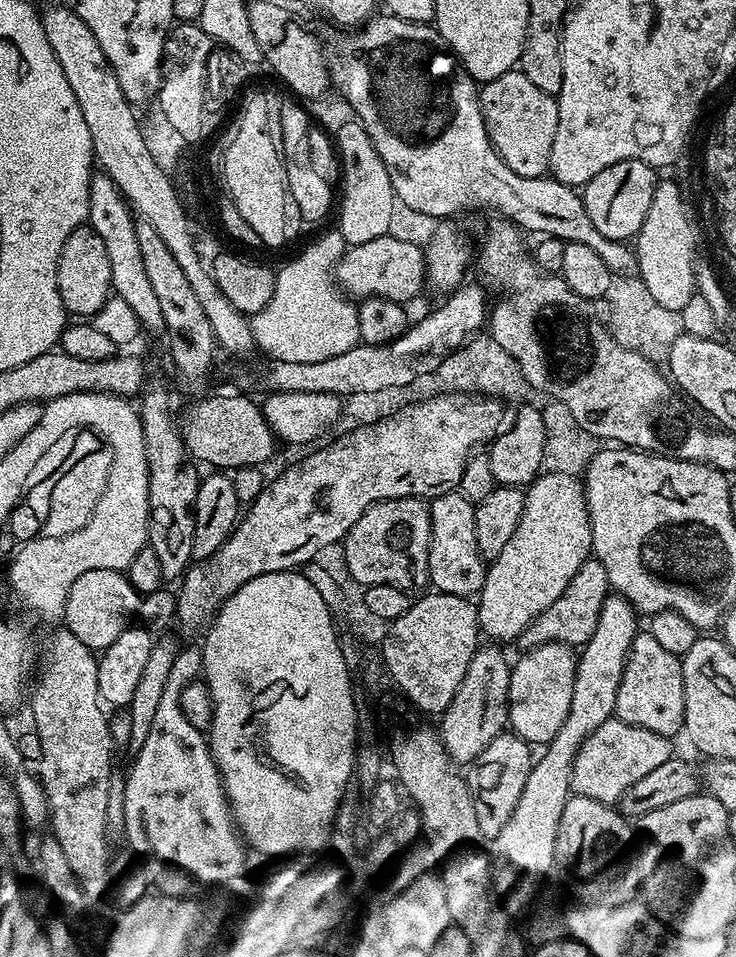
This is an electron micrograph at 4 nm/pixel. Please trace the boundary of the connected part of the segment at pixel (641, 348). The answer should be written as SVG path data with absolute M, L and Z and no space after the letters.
M637 275L613 277L604 300L606 305L609 303L608 326L615 340L627 349L642 353L653 362L658 357L661 359L683 333L680 313L660 306Z

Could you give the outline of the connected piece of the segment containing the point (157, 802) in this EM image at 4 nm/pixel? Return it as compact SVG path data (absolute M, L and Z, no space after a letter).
M181 647L166 681L167 698L159 703L150 734L134 756L128 781L124 784L124 832L128 835L128 844L144 859L143 871L150 880L152 875L152 880L156 883L155 891L165 896L192 898L203 893L200 892L203 888L215 889L217 886L228 885L231 880L239 880L245 875L244 867L247 866L250 855L232 816L228 796L224 793L224 782L220 779L220 771L208 748L205 733L190 726L190 718L182 714L179 701L182 690L186 690L190 682L201 679L203 671L203 651L199 647Z

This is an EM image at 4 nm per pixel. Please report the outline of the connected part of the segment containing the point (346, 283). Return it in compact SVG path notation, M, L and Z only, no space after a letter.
M395 234L374 238L374 242L353 244L336 264L334 275L341 292L349 297L381 296L407 305L408 300L414 299L423 288L426 288L424 248Z

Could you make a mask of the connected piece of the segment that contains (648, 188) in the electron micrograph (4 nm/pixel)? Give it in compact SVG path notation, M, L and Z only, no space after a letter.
M623 160L614 162L614 166L606 166L602 174L594 174L594 178L590 178L590 182L582 188L586 214L590 214L590 222L594 222L594 227L600 233L606 234L606 238L631 241L640 233L642 222L646 222L650 202L654 202L657 183L657 169L651 168L641 160Z

